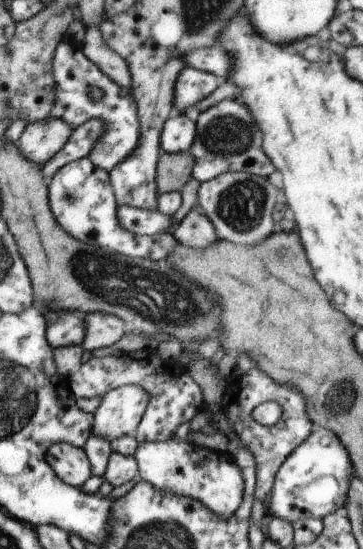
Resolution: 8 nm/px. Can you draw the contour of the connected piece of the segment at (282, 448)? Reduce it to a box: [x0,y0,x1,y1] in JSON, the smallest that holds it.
[220,356,312,506]

